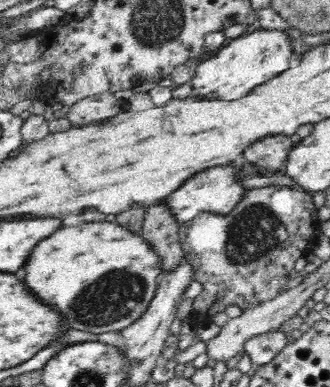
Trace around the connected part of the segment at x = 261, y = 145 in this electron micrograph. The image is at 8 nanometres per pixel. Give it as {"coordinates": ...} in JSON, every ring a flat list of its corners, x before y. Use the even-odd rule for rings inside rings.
{"coordinates":[[285,135,265,137,252,143,243,156,245,162,258,166,261,172,272,174,283,169,294,146,295,143]]}

